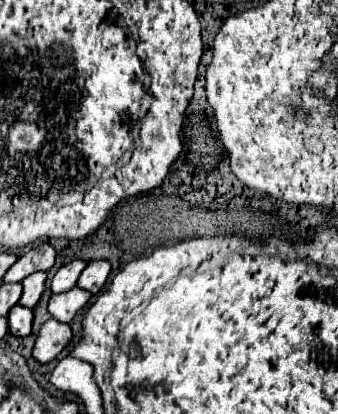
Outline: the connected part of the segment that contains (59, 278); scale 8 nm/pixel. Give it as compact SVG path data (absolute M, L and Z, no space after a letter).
M71 260L69 264L65 264L65 266L53 276L53 280L51 280L51 290L53 290L53 294L71 290L71 288L77 284L79 274L85 270L87 264L89 264L87 260Z

